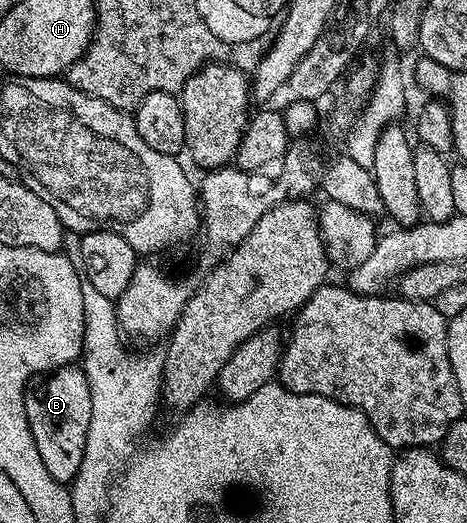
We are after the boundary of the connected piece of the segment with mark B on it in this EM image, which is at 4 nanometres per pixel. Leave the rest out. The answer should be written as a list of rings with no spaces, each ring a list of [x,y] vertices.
[[[78,364],[67,365],[54,373],[36,380],[25,393],[25,415],[33,431],[37,451],[48,459],[85,455],[86,439],[89,435],[89,419],[93,411],[91,388],[87,377]]]

